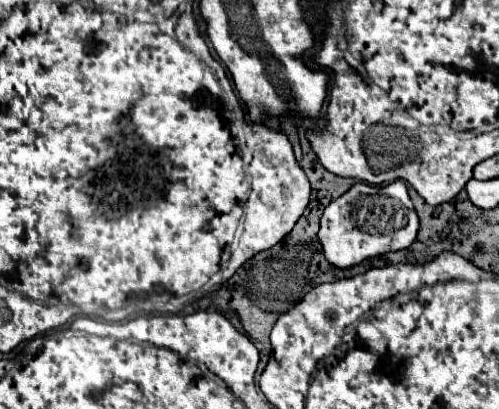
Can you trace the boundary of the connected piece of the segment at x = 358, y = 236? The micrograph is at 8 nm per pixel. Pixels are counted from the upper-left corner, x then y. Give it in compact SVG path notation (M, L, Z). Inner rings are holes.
M367 182L353 184L343 196L333 200L323 216L319 228L319 242L327 260L337 268L351 268L361 264L365 258L381 256L393 250L407 248L419 230L417 212L407 196L407 192L383 194L379 186L371 186ZM363 188L371 188L371 194L365 194Z

